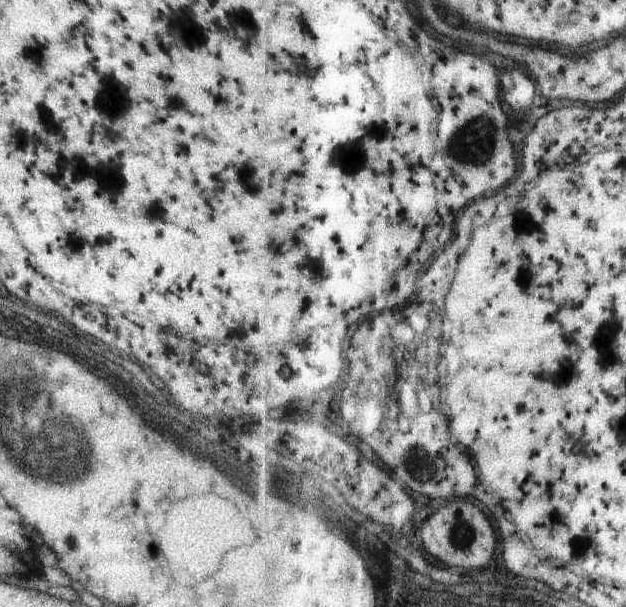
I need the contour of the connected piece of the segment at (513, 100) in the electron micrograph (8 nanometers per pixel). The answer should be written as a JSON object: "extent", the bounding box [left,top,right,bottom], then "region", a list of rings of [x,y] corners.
{"extent":[502,69,538,111],"region":[[[512,69],[502,77],[502,85],[506,89],[508,103],[514,109],[522,111],[522,109],[530,109],[532,107],[538,87],[536,87],[534,79],[528,73],[524,73],[520,69]]]}

